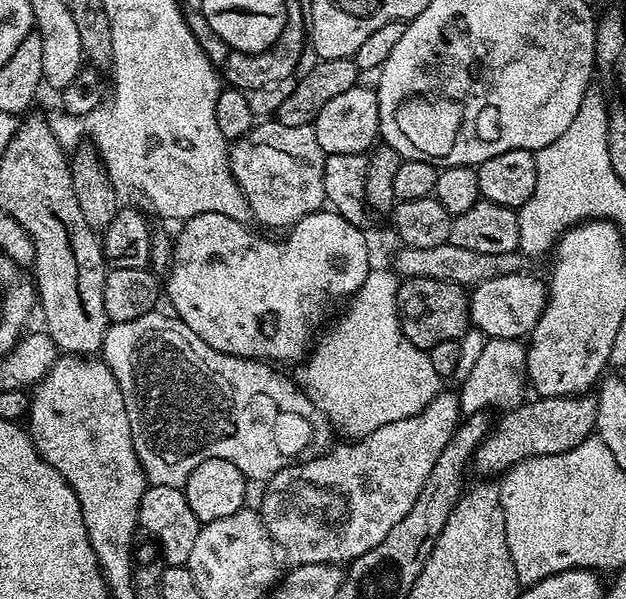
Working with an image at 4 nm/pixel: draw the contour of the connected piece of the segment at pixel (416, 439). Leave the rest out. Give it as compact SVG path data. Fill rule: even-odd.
M441 391L420 413L380 425L378 431L370 435L344 443L348 445L336 445L321 457L301 460L275 473L267 482L268 490L258 504L258 512L283 560L292 567L314 563L343 566L378 547L382 539L390 535L394 523L402 523L410 507L414 507L414 499L418 499L426 475L430 475L434 463L438 463L442 447L455 435L461 420L459 396L455 392Z

